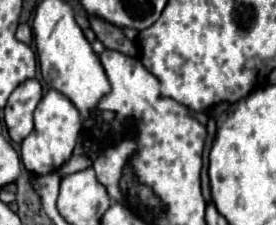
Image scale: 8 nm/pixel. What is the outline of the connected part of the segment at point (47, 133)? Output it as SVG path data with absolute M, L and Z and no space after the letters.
M48 90L34 112L34 130L26 136L22 142L22 164L32 176L46 176L50 172L56 172L64 162L70 160L76 140L82 132L82 116L78 108L58 90Z

